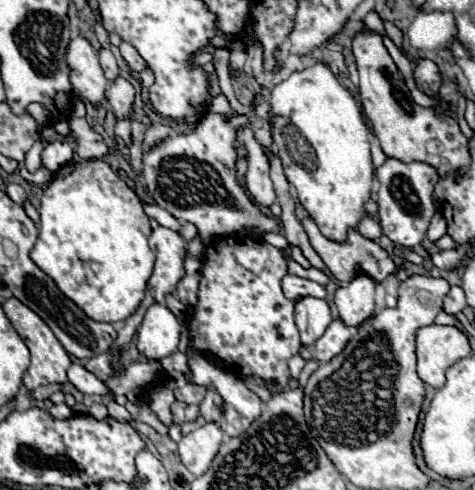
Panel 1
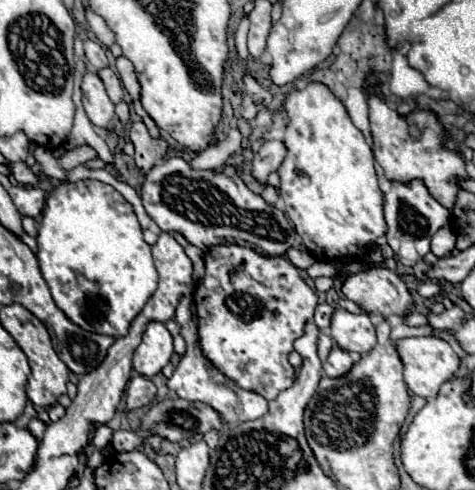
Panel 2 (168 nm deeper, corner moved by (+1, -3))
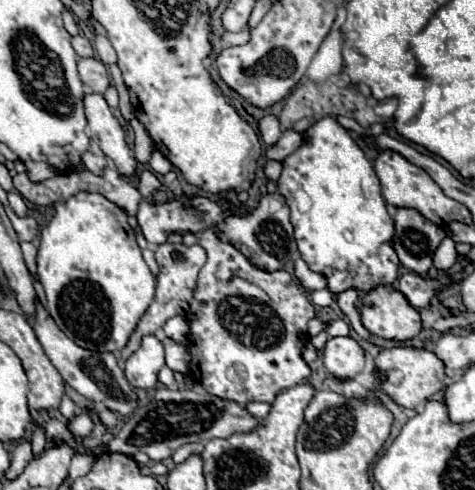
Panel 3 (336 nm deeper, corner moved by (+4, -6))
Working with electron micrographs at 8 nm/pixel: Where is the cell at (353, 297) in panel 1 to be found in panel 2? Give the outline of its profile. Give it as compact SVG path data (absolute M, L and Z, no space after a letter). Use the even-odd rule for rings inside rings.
M341 309L335 311L331 319L331 337L343 351L359 355L371 351L377 343L375 327L371 325L369 315L353 315Z

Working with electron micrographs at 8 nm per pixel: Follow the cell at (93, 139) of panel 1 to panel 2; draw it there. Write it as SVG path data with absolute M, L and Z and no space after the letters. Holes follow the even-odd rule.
M83 145L83 147L75 147L75 149L65 151L65 153L59 157L59 163L61 163L63 169L73 169L73 167L77 167L77 165L83 165L83 163L89 161L89 159L97 159L97 153L95 153L95 149Z

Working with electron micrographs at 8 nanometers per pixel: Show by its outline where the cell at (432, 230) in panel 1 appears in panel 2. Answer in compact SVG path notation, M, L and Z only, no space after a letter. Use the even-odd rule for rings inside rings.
M441 227L435 235L433 235L433 239L431 239L431 253L435 255L435 257L445 257L445 255L449 255L453 249L455 249L455 241L457 241L457 237L455 237L457 233L455 233L455 229L453 227Z

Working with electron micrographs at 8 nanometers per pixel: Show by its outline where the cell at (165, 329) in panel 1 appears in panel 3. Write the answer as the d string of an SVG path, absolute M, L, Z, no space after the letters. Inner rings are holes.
M150 334L150 336L144 336L144 338L142 338L140 348L126 360L126 370L124 370L124 374L126 374L126 378L128 378L128 382L130 382L132 386L150 390L150 388L156 386L156 382L158 382L158 372L160 372L162 366L164 366L164 346L162 346L162 342L160 342L156 336Z

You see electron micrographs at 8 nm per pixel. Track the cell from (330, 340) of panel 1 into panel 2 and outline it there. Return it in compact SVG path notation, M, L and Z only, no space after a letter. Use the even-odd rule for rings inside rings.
M333 345L333 351L331 355L327 357L327 361L323 363L323 371L327 377L341 377L345 375L345 371L349 371L349 367L353 367L353 361L351 361L351 355L343 349L339 349L337 345Z

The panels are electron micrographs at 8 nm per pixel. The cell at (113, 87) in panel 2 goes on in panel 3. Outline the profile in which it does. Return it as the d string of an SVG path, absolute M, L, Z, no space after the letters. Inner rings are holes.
M80 58L78 60L78 72L80 72L80 80L92 92L104 94L106 88L110 86L110 78L108 78L106 66L96 58Z

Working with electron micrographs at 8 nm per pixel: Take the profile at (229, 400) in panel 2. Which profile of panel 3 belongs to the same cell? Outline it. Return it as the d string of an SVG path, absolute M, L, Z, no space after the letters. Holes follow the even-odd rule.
M248 402L248 404L246 404L246 410L248 410L254 418L262 420L262 418L266 418L266 414L270 412L270 404L264 404L264 402Z

